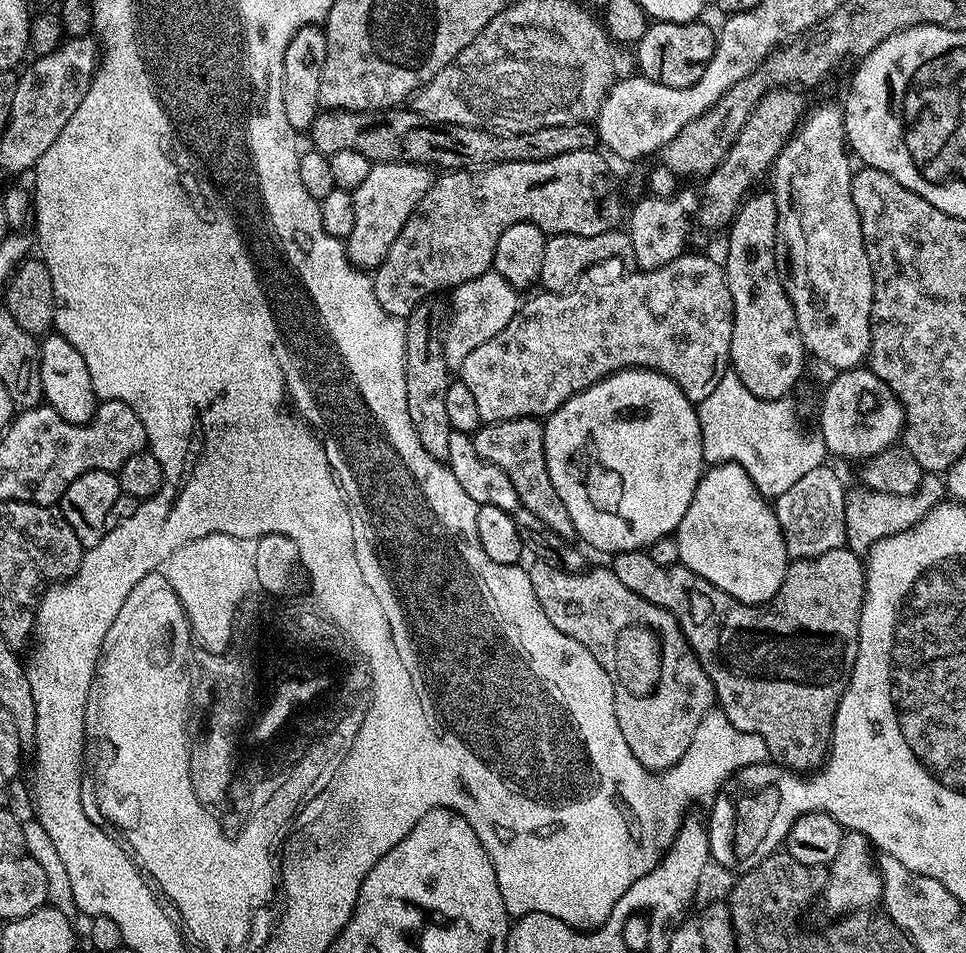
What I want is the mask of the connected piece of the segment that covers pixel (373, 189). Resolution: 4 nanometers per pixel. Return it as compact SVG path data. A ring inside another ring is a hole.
M405 160L373 163L362 186L352 192L354 230L346 237L346 247L354 267L374 270L383 262L418 202L422 202L424 195L432 189L433 179L433 169L426 164L407 164Z

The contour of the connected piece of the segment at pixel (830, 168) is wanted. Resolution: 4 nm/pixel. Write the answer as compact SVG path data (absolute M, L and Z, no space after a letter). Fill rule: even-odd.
M839 103L820 104L812 113L805 115L799 127L792 133L792 136L784 144L784 149L778 154L770 169L772 185L770 191L774 202L778 206L778 226L776 227L776 243L782 249L782 256L788 259L788 272L783 273L784 289L794 306L794 318L798 322L798 330L802 334L802 342L809 353L812 352L824 364L829 364L832 370L843 370L845 368L859 368L867 361L868 351L872 345L870 338L870 310L874 302L874 274L870 266L870 258L866 254L866 246L862 238L862 226L858 218L858 210L854 206L852 197L852 178L854 168L848 165L849 153L846 151L844 138L844 110Z

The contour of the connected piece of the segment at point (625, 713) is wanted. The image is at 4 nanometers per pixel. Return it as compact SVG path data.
M536 560L533 565L528 568L528 577L530 586L534 586L540 610L546 614L546 618L550 618L550 622L554 622L554 626L558 626L558 630L562 630L564 636L574 638L574 642L582 642L582 646L586 646L586 650L598 658L606 674L610 674L616 691L614 710L618 714L618 730L622 730L622 740L626 746L634 750L634 758L638 758L644 768L654 773L681 763L687 757L694 730L698 730L698 722L702 722L707 712L713 711L716 691L706 670L702 670L695 650L688 645L674 614L634 594L634 590L618 582L618 574L614 574L611 567L589 567L582 572L567 572L547 564L545 560Z

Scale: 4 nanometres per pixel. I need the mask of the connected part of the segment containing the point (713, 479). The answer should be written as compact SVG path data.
M738 464L713 465L705 471L674 535L678 542L680 563L684 567L694 570L700 577L744 604L764 604L778 592L785 580L790 557L776 511Z

